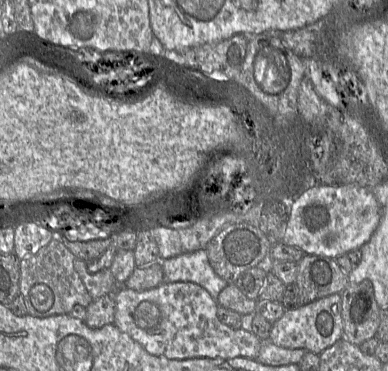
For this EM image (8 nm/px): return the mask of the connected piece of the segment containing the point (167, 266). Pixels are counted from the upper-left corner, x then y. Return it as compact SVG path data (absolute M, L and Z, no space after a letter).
M205 249L160 259L159 262L163 268L163 283L196 283L206 289L215 301L221 290L228 285L214 272Z

